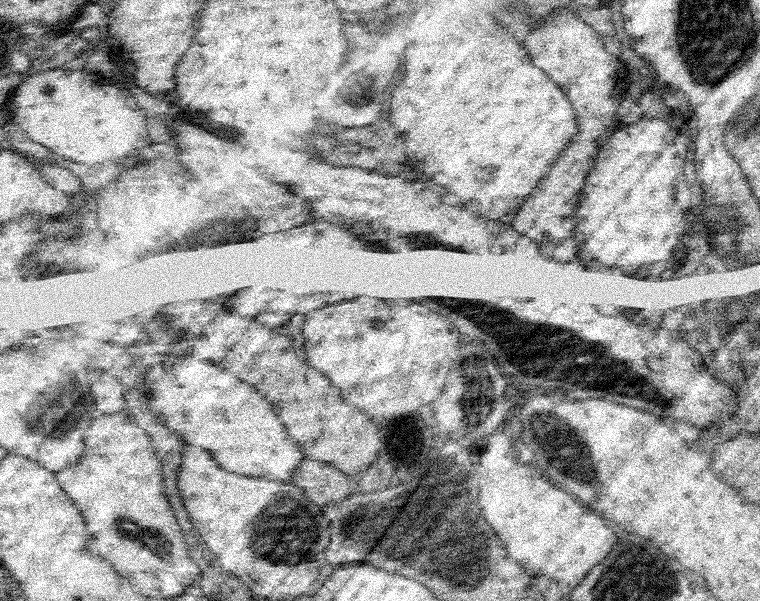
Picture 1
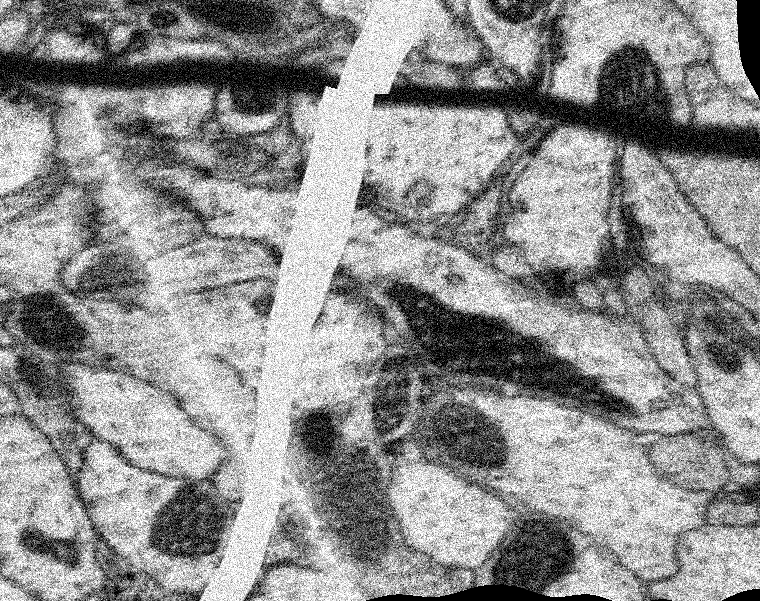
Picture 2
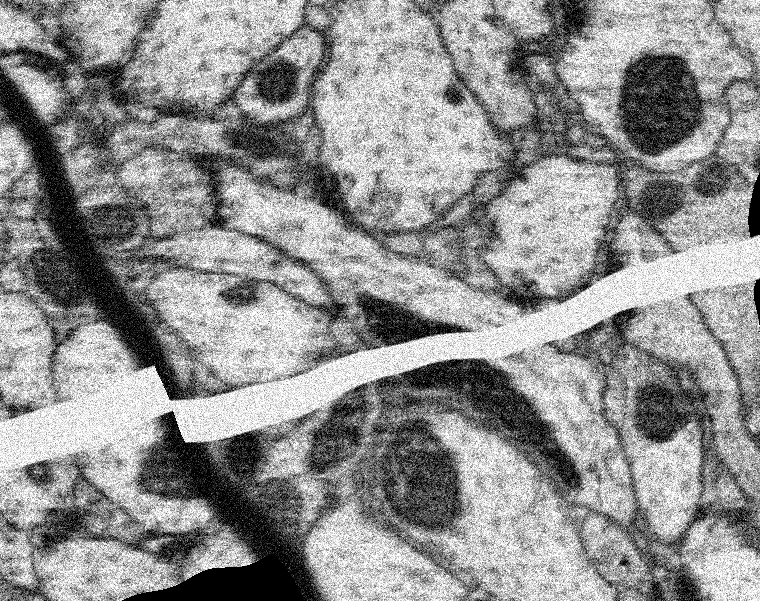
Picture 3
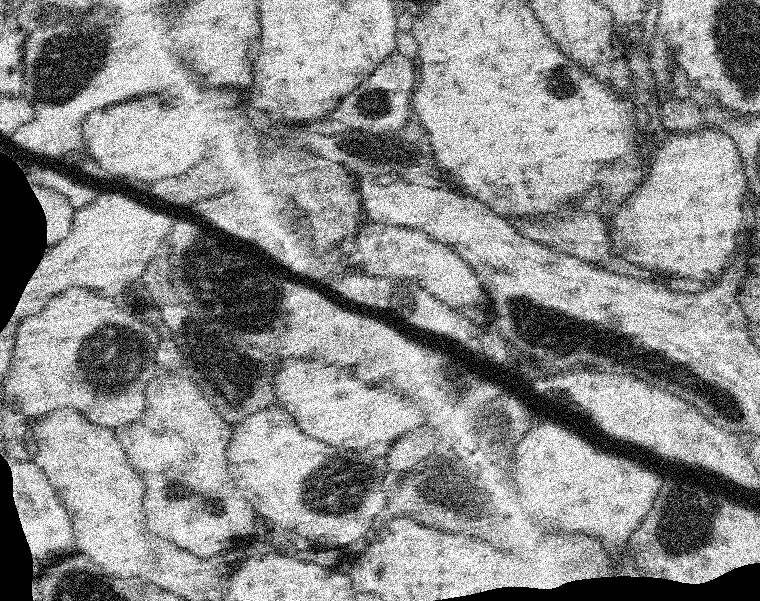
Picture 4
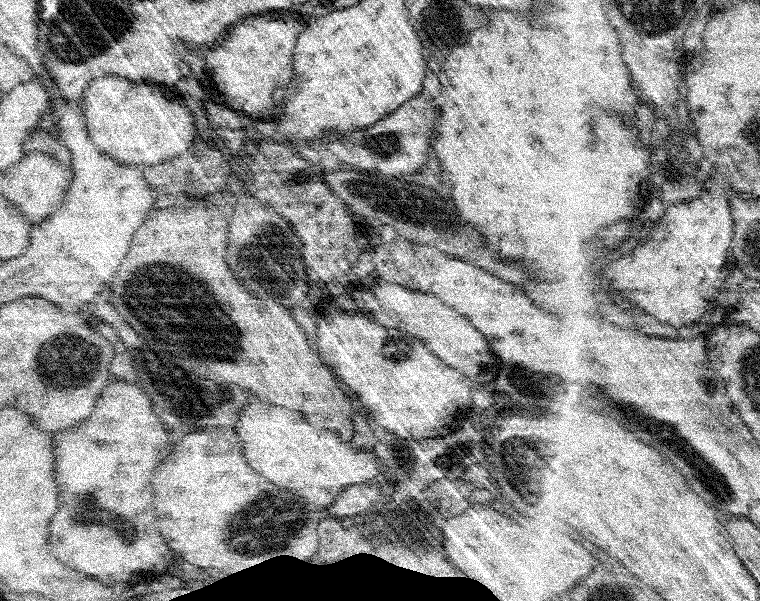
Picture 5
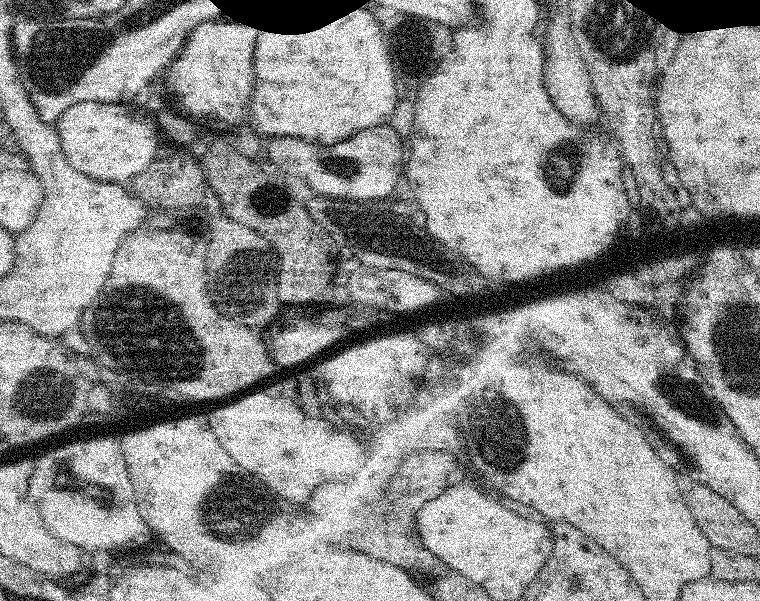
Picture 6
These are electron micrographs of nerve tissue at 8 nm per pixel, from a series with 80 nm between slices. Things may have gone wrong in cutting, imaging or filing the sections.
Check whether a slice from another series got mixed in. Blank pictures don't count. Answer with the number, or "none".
none

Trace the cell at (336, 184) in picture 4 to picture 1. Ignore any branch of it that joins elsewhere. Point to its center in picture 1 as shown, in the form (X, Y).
(275, 211)

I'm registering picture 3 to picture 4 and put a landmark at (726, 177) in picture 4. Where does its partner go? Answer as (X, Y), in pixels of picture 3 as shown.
(600, 201)

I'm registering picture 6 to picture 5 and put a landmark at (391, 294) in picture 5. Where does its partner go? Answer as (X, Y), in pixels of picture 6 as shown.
(355, 312)

